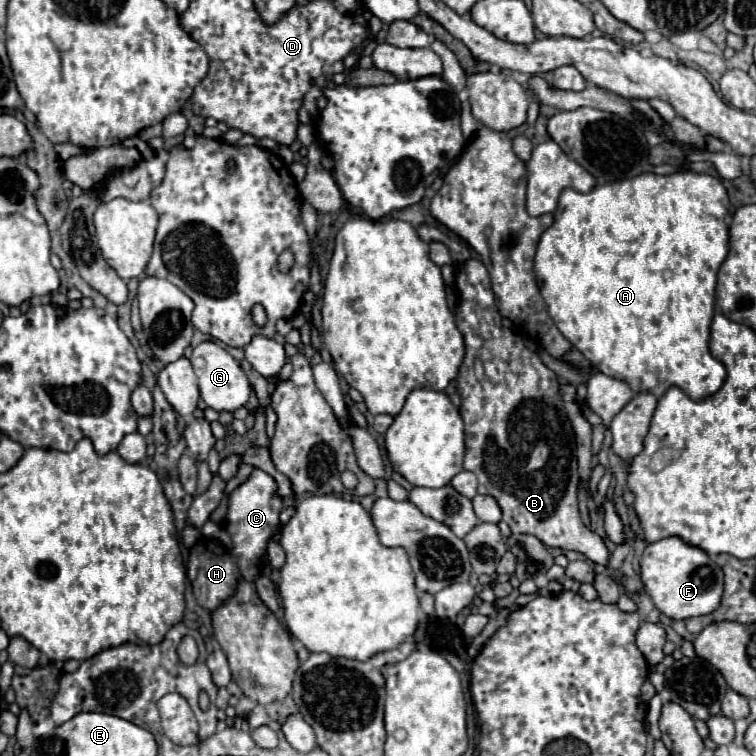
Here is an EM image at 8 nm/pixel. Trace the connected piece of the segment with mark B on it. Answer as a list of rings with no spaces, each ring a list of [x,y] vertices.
[[[467,260],[457,276],[459,308],[455,322],[465,338],[465,358],[457,376],[457,394],[461,396],[459,414],[465,422],[465,470],[471,470],[479,478],[479,492],[493,496],[501,510],[503,520],[513,534],[533,534],[545,546],[577,550],[589,560],[609,568],[609,550],[605,542],[591,532],[579,518],[577,506],[577,450],[571,422],[565,414],[561,396],[557,394],[557,376],[549,370],[541,358],[531,352],[519,336],[503,328],[501,314],[495,308],[495,296],[491,290],[491,278],[481,260]]]

